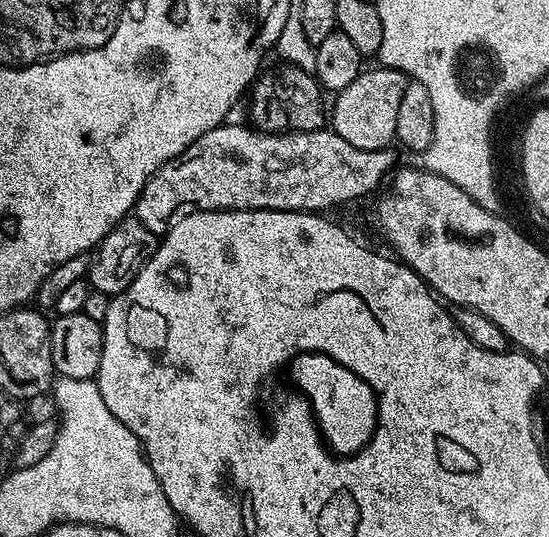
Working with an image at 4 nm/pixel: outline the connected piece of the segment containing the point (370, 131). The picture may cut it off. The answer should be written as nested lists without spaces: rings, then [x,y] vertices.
[[[375,65],[375,68],[360,71],[359,76],[345,90],[334,96],[335,108],[330,108],[330,126],[349,145],[361,149],[387,147],[395,139],[397,108],[401,106],[401,93],[405,93],[409,79],[395,67]]]

